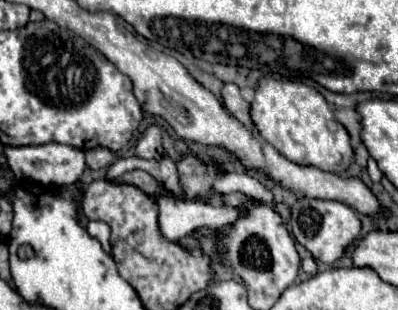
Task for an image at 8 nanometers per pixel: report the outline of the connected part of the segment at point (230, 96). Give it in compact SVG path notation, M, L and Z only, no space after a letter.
M226 83L224 89L222 89L222 97L224 97L224 105L226 105L226 111L236 117L250 133L254 133L258 137L258 131L252 123L252 117L250 117L250 103L246 103L240 95L240 89L232 83Z

